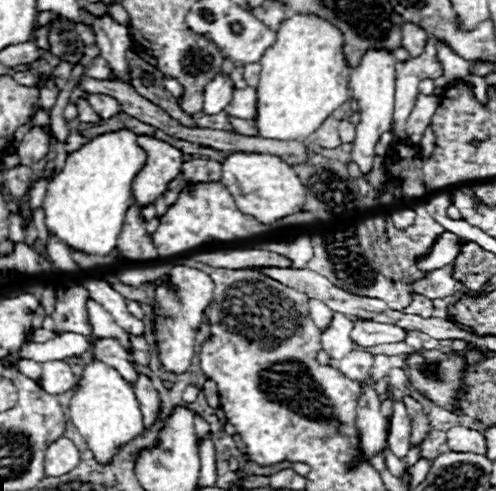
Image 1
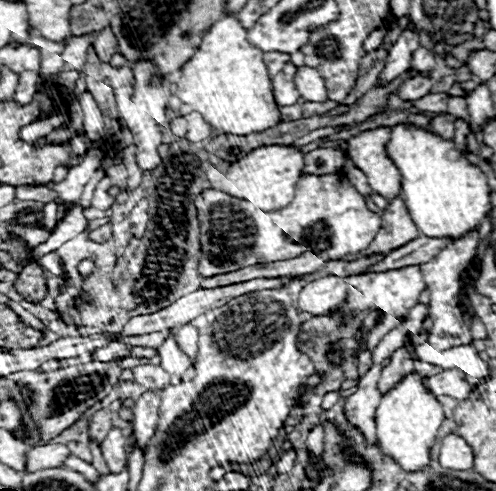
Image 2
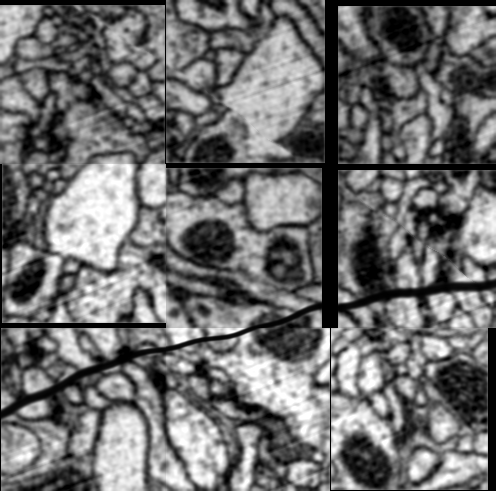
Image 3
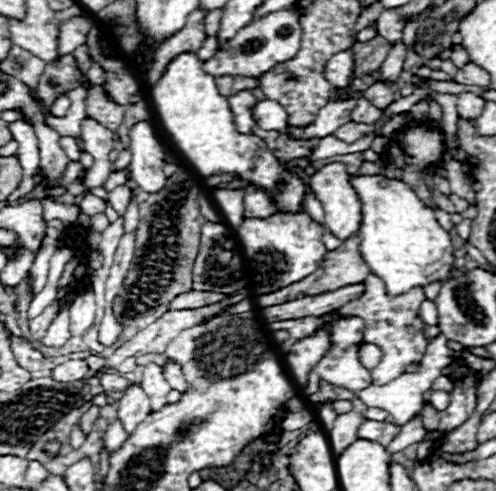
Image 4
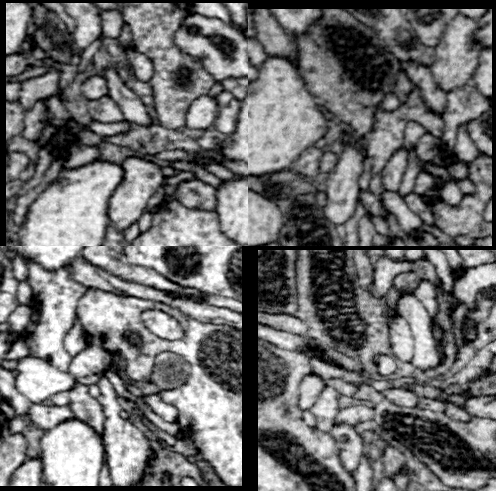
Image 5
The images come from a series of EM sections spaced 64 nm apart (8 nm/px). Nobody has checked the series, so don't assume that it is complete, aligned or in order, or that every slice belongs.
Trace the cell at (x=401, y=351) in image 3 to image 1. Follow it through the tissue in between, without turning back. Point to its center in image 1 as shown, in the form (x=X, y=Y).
(x=356, y=367)

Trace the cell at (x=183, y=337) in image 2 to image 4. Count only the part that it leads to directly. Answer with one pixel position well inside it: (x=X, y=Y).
(x=172, y=371)

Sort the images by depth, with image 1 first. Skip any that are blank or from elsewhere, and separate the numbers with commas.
1, 2, 5, 4, 3

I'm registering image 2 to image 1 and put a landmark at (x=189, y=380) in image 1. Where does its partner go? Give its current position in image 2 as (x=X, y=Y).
(x=325, y=382)

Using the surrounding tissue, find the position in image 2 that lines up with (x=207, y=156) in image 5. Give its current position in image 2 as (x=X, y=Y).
(x=307, y=129)

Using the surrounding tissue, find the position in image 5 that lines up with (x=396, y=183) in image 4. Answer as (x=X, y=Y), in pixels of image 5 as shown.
(x=71, y=176)

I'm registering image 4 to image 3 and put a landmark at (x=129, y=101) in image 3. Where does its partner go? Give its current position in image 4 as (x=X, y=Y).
(x=372, y=127)

